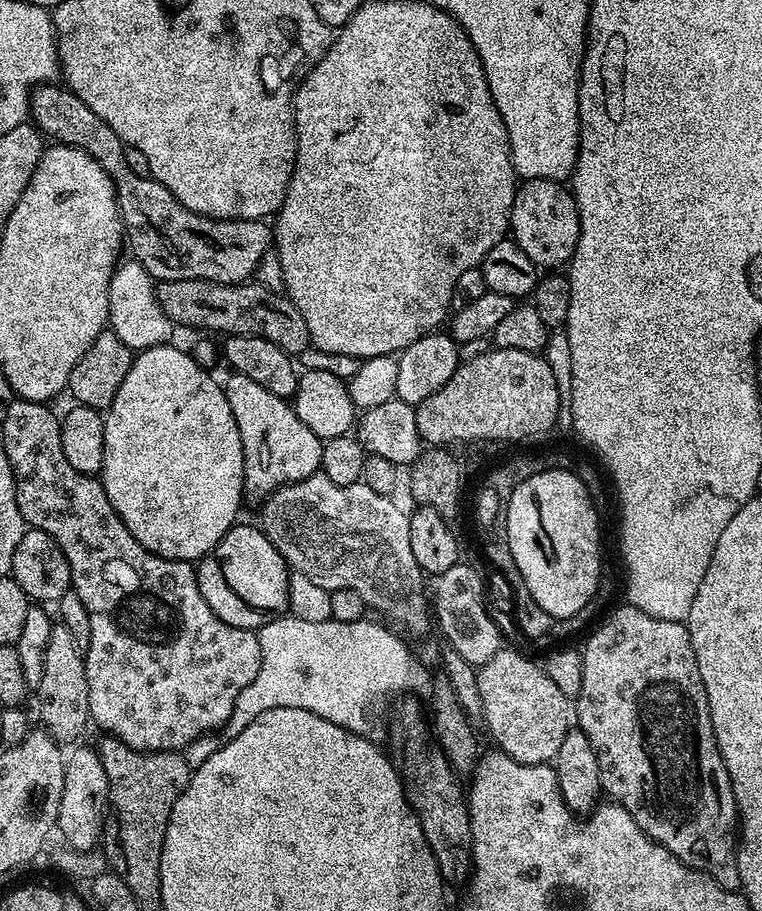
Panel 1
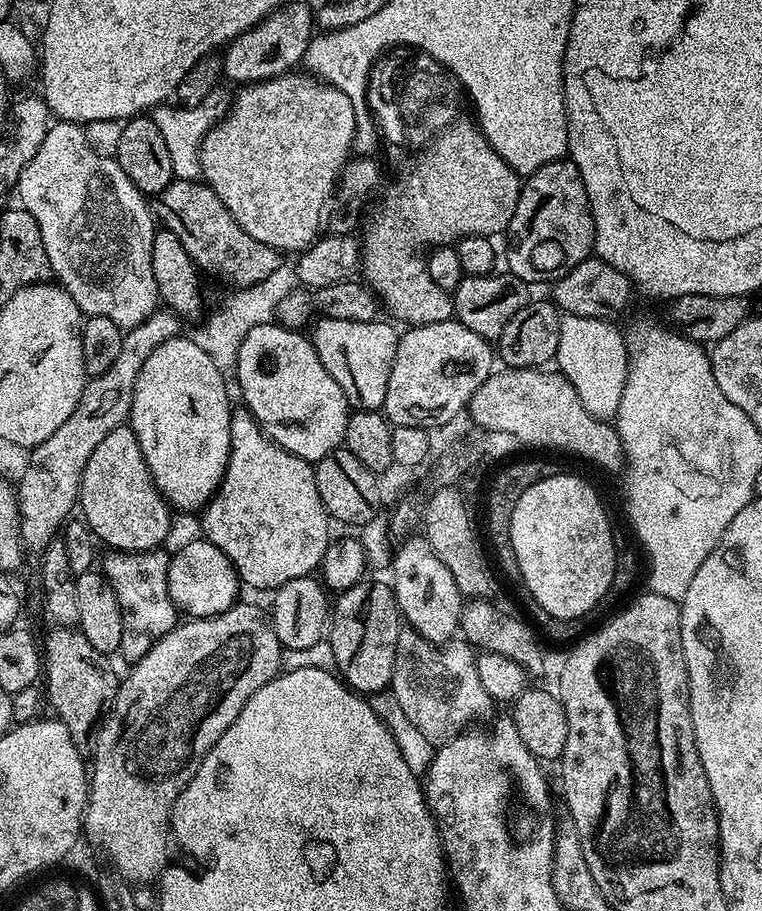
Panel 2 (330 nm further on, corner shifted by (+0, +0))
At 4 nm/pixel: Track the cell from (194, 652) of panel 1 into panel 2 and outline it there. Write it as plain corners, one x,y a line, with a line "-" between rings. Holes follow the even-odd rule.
153,550
150,552
113,552
107,553
102,571
104,577
110,582
114,594
122,609
122,642
120,643
119,655
125,656
128,662
135,662
143,658
162,637
176,627
178,623
178,609
170,598
168,589
168,562
169,553
164,550

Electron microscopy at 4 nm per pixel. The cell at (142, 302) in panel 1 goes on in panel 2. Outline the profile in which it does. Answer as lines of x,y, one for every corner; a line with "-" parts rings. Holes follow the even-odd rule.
71,122
49,127
38,154
20,175
19,203
42,230
51,275
74,298
81,313
110,318
127,330
150,318
160,304
152,261
158,224
149,201
126,178
120,163
92,148
84,132

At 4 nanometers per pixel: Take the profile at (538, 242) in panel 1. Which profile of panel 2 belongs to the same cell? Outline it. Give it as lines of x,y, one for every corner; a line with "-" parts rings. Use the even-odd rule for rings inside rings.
565,158
546,162
520,185
518,206
514,206
514,218
508,223
512,236
512,249
508,252
507,271
529,286
543,280
555,282
574,270
578,262
593,255
596,246
596,227
592,207
578,174
578,166

